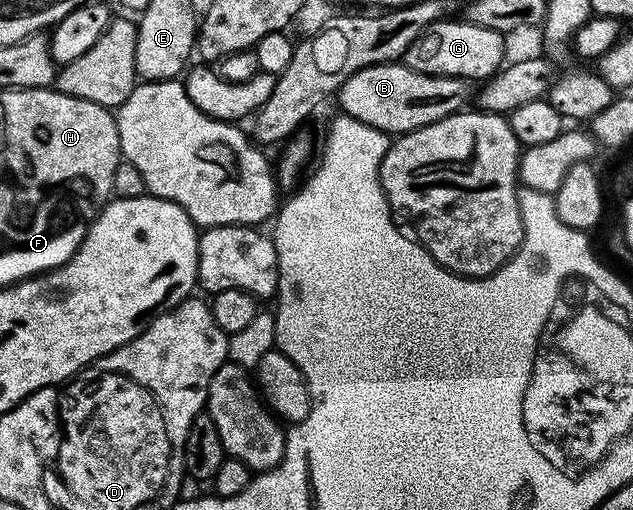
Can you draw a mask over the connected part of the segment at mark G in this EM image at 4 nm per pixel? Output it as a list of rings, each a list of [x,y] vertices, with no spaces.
[[[448,17],[431,23],[413,45],[409,45],[405,62],[409,69],[426,75],[448,75],[454,79],[486,81],[502,68],[505,53],[504,32],[473,25],[459,17]]]

